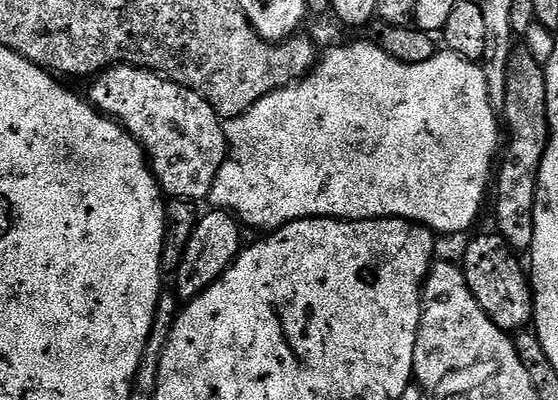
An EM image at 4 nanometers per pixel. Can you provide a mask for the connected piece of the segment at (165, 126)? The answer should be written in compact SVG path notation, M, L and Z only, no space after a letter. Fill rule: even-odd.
M121 64L112 66L91 79L92 87L86 93L101 114L120 123L125 130L138 139L144 153L148 156L148 165L152 167L152 175L169 199L185 198L188 202L203 203L214 188L214 180L222 168L224 159L228 157L228 141L224 135L224 122L214 108L200 95L190 88L174 84L152 70L141 70L134 66Z

